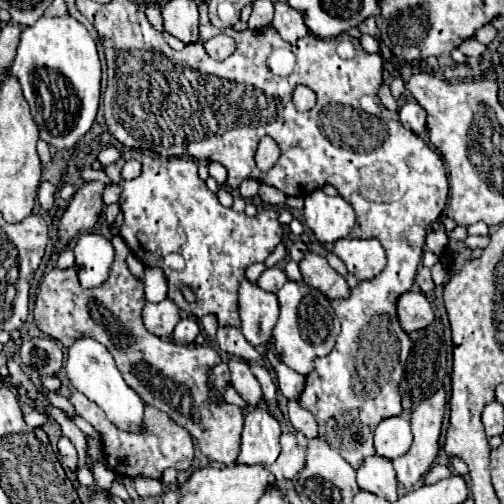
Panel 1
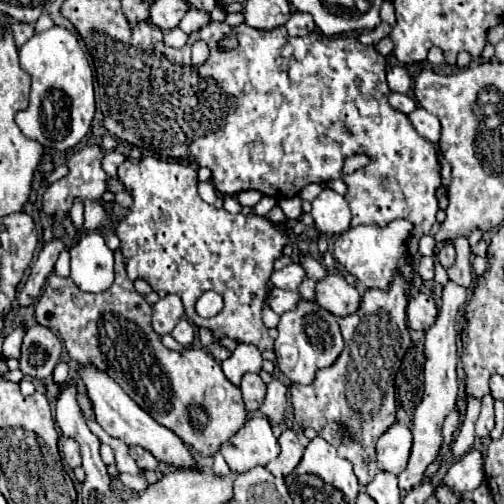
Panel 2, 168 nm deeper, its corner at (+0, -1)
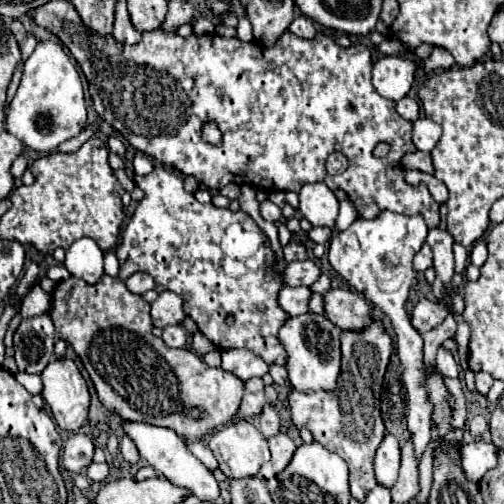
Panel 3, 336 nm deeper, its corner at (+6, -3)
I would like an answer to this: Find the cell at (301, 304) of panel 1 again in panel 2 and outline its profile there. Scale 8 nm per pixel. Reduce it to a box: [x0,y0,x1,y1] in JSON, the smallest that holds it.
[274,300,344,384]

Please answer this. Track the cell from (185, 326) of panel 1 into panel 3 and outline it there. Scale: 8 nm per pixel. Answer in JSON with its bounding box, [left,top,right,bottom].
[162,324,186,348]

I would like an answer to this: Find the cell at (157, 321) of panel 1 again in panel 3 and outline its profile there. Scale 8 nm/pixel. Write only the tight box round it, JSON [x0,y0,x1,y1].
[152,292,186,328]

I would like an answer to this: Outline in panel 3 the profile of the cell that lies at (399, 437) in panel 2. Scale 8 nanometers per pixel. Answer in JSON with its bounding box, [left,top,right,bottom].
[374,434,400,488]

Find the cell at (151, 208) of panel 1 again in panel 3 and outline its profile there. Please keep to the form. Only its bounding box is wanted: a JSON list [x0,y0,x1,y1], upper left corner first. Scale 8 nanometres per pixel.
[116,166,288,364]

